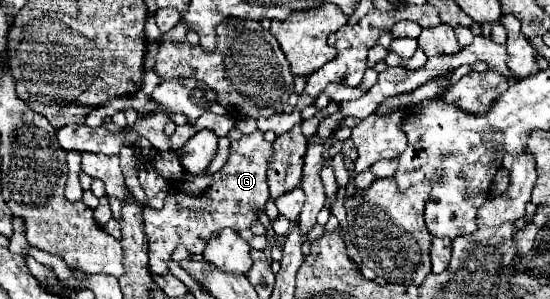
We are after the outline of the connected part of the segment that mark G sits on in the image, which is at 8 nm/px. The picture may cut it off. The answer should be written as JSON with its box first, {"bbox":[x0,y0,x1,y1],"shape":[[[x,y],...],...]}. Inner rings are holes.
{"bbox":[144,131,272,275],"shape":[[[262,131],[242,135],[238,141],[230,143],[230,155],[226,165],[214,173],[212,185],[200,195],[188,195],[186,191],[174,189],[166,197],[162,211],[144,213],[144,231],[148,237],[150,273],[166,275],[168,261],[176,247],[186,247],[192,253],[204,251],[206,241],[216,231],[230,227],[234,231],[250,229],[258,221],[258,213],[264,211],[268,201],[268,169],[272,159],[272,143],[264,139]]]}

